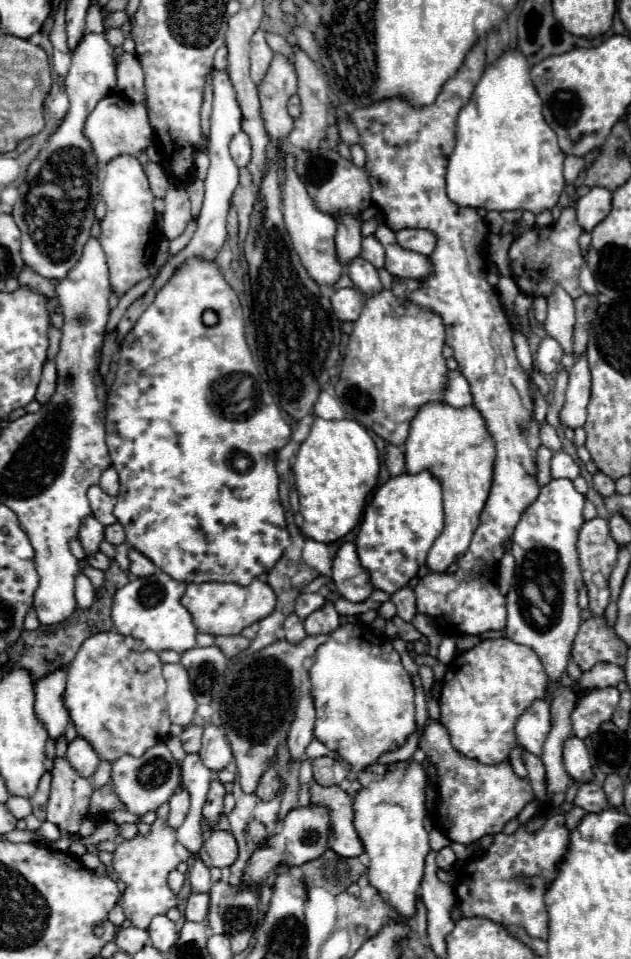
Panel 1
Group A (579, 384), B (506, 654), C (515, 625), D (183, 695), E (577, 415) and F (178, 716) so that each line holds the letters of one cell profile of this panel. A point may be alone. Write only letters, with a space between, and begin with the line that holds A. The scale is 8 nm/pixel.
A E
B
C
D F

